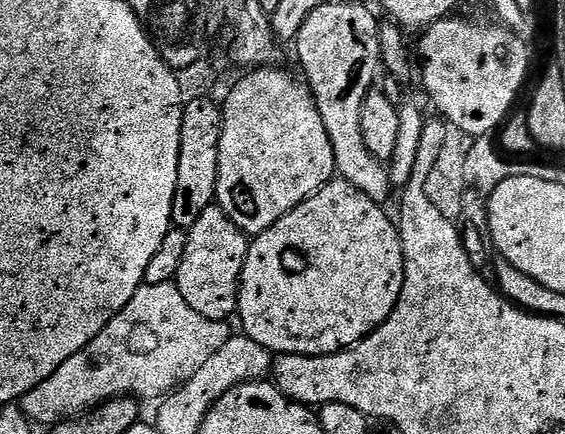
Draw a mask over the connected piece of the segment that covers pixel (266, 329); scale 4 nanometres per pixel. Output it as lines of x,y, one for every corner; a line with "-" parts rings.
332,180
316,194
309,196
297,208
293,208
277,224
273,224
268,230
254,235
250,239
247,255
245,256
245,268
239,281
239,308
237,319
241,325
242,333
247,337
257,340
261,348
271,351
272,355
304,354
305,356
321,356
322,354
336,354
342,350
348,350
350,346
356,346
362,338
367,338
381,325
393,312
397,300
401,296
403,277
405,276
405,264
403,263
403,245
399,239
398,225
387,215
384,207
378,206
365,192
357,192
353,184
342,180

